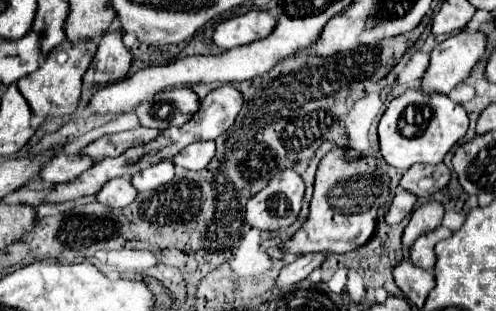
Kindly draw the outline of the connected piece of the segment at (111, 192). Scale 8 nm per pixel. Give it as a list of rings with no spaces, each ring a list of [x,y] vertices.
[[[126,177],[108,181],[102,187],[102,191],[96,193],[96,201],[100,201],[106,207],[126,207],[134,201],[134,197],[136,197],[136,189]]]

